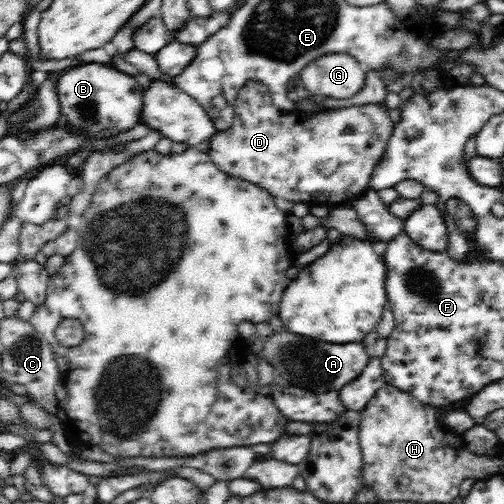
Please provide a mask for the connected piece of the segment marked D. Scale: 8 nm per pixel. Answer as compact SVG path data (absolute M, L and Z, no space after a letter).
M258 81L247 82L237 92L232 125L218 131L207 145L212 164L232 178L240 178L258 185L276 198L290 202L305 202L309 207L331 206L348 203L368 190L368 183L376 164L379 163L394 123L386 114L386 106L364 104L322 111L279 111L272 103L266 85Z

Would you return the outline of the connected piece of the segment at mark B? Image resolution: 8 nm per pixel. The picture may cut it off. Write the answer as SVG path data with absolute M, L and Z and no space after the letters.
M86 63L62 71L58 100L62 125L83 134L88 144L97 139L108 142L143 123L144 87L139 86L136 77L102 63Z

